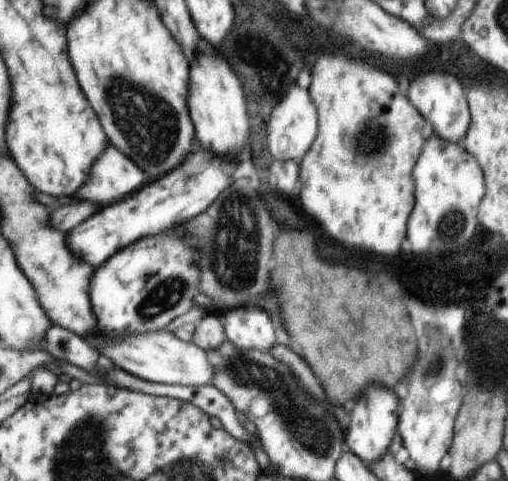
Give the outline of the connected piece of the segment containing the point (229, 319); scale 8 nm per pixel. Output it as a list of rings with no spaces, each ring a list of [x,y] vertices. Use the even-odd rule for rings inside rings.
[[[239,307],[217,313],[223,322],[227,342],[241,349],[267,353],[275,345],[269,315],[259,307]]]

